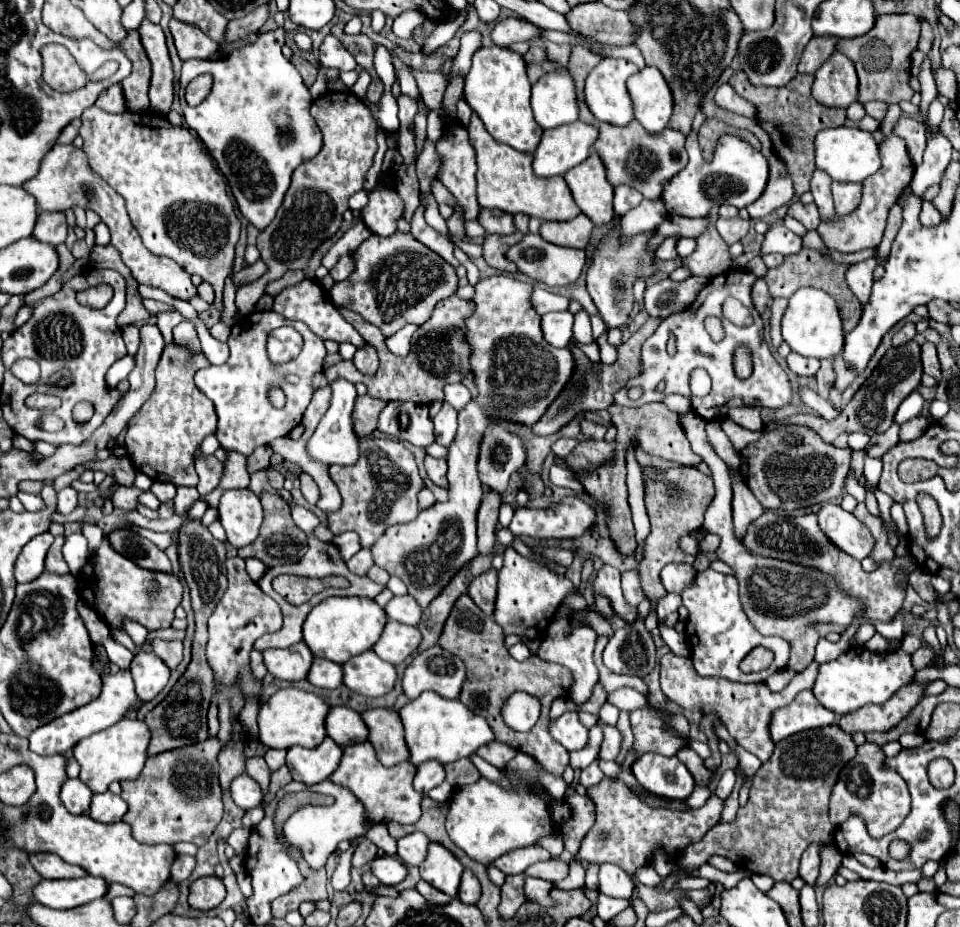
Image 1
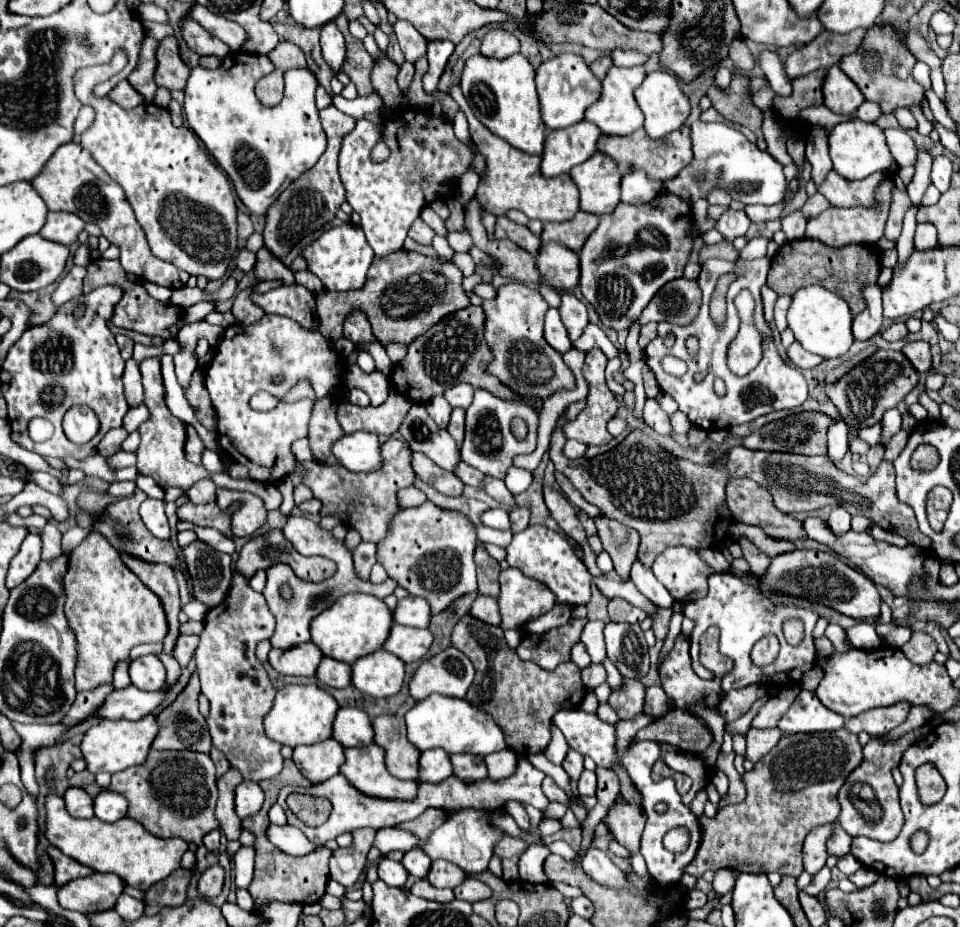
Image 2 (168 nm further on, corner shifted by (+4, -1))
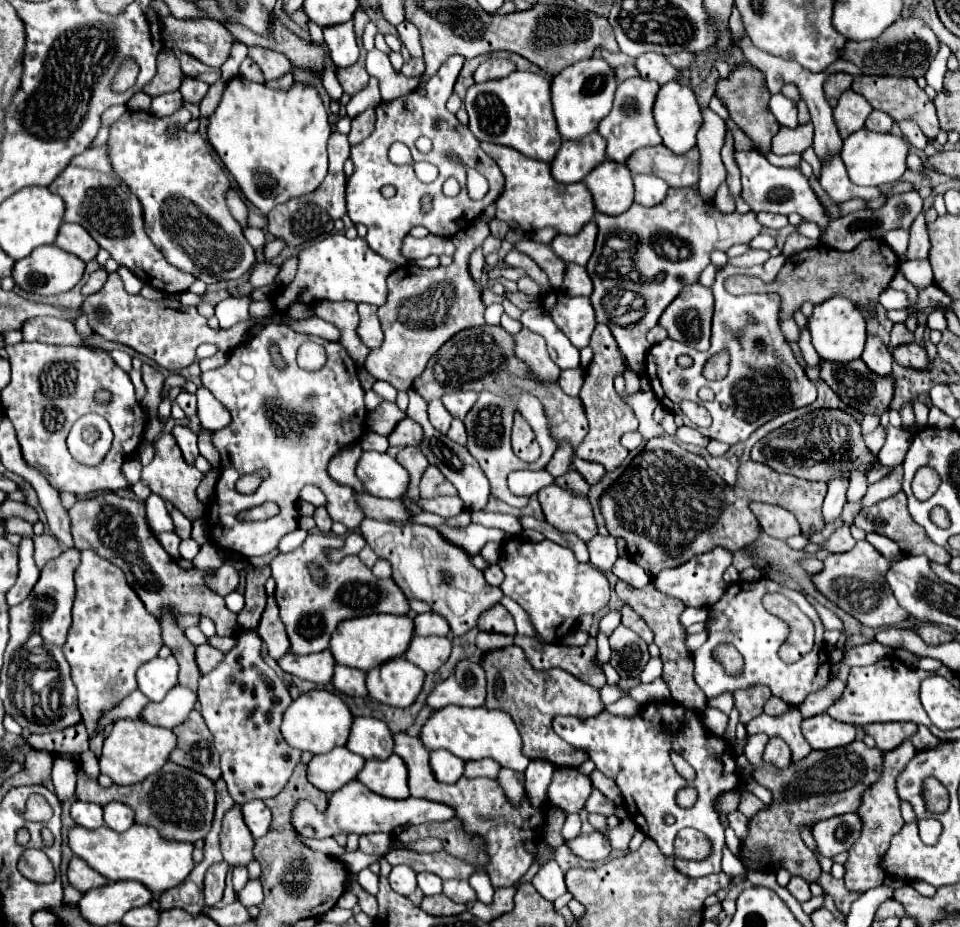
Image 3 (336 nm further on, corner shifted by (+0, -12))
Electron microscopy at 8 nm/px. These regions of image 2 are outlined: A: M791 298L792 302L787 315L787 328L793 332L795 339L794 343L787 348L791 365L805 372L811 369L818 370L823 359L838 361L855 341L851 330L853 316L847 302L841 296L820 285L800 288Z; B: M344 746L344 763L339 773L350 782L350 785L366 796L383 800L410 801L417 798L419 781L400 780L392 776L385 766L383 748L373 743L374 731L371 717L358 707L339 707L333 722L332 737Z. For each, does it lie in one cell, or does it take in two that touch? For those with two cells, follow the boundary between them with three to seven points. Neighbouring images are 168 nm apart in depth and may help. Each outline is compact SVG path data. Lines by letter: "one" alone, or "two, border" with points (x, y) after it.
A: two, border (795, 341), (809, 351), (822, 359)
B: two, border (372, 743), (363, 746), (349, 746), (344, 749)

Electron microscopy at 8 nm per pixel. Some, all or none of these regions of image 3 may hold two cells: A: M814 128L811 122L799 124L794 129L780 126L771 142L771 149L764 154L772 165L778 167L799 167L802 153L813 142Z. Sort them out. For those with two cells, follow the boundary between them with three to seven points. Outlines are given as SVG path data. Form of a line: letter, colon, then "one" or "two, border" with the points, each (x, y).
A: two, border (770, 150), (778, 155), (790, 152), (797, 152), (801, 155)

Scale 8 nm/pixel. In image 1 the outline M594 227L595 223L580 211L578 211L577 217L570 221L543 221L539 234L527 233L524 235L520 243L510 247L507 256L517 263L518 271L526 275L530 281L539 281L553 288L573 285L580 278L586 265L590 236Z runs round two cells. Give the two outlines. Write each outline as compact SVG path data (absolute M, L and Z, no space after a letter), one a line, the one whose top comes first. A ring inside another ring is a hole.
M578 211L577 217L570 219L570 221L543 221L539 234L545 241L561 245L561 247L588 250L589 242L591 241L590 236L594 227L595 223L582 212Z
M527 233L520 243L510 247L507 256L517 263L518 271L526 275L530 281L539 281L553 288L564 288L573 285L580 278L588 252L583 249L561 247L545 241L540 234Z

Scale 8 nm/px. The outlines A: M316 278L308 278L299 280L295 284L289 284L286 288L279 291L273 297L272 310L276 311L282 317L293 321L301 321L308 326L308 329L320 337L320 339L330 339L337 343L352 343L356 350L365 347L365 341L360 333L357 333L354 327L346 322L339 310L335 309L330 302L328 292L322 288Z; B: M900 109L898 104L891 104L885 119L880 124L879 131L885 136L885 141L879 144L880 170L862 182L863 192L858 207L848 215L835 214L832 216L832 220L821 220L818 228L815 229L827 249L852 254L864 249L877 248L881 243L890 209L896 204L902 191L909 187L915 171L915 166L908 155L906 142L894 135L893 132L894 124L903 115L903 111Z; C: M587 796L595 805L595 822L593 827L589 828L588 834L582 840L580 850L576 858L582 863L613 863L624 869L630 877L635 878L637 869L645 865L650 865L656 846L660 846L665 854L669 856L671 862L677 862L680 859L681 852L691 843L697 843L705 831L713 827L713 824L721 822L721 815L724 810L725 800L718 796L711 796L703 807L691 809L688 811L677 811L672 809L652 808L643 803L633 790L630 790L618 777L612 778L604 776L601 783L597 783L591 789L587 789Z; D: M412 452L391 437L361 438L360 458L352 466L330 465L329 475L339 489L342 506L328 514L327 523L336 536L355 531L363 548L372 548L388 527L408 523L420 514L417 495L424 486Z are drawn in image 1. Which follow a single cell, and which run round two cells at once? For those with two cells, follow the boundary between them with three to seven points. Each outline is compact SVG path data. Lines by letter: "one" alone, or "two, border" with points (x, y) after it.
A: one
B: one
C: one
D: one

